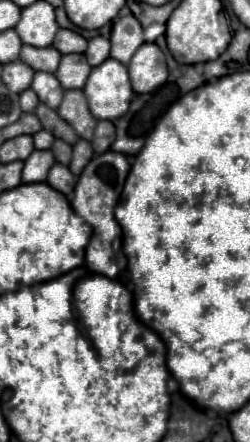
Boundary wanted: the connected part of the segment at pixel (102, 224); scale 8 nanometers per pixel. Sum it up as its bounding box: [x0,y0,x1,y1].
[71,151,129,279]

